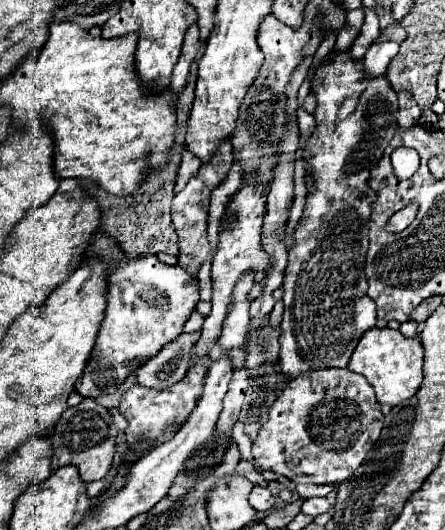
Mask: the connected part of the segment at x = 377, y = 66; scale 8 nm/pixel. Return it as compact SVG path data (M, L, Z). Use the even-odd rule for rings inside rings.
M373 42L363 58L363 72L367 80L377 76L385 76L389 62L399 52L399 44L395 42Z

